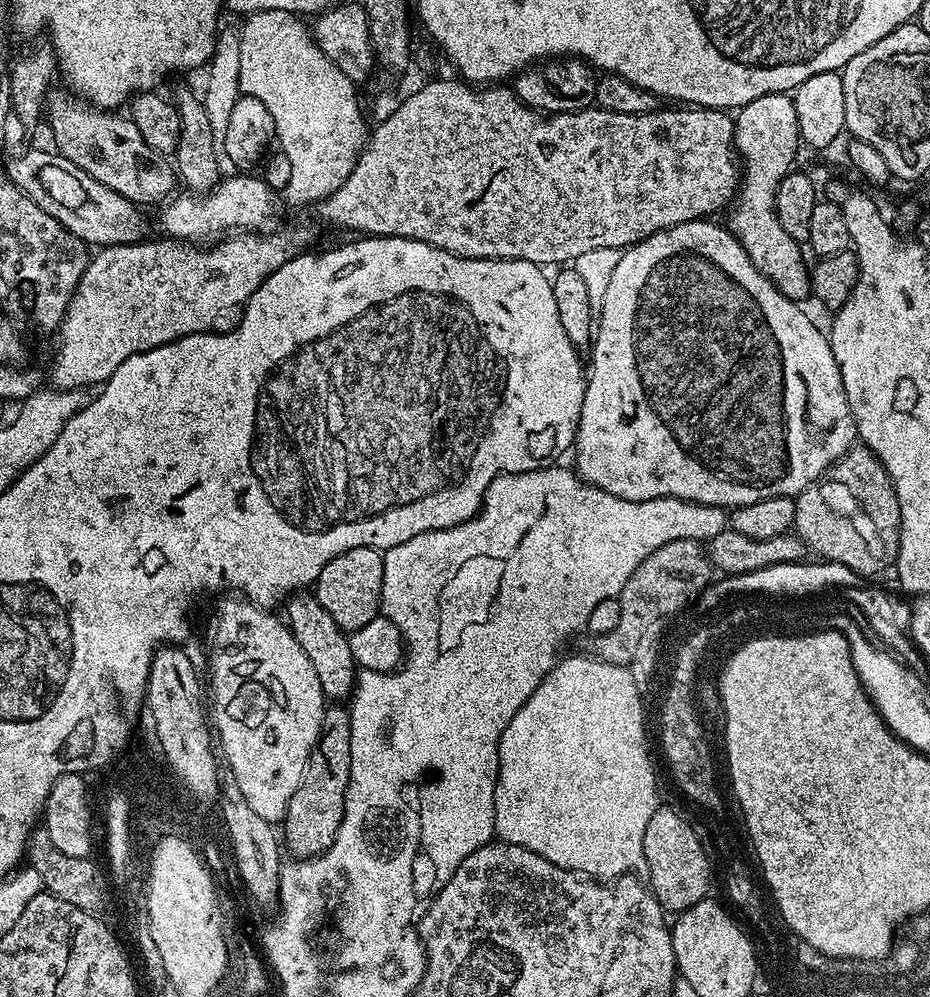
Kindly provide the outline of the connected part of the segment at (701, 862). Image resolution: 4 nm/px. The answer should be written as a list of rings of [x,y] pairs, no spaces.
[[[657,807],[654,818],[646,825],[646,838],[642,838],[644,861],[648,867],[647,883],[654,899],[668,914],[679,914],[698,902],[709,899],[712,888],[712,860],[704,849],[698,833],[680,812],[672,808]]]

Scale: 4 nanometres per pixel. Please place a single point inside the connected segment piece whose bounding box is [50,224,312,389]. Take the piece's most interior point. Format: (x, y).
(132, 298)

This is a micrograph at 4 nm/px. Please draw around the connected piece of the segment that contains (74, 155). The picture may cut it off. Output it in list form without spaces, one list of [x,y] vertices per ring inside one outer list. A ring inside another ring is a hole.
[[[62,90],[53,91],[44,107],[58,153],[81,166],[86,174],[104,186],[138,205],[163,203],[178,182],[173,163],[146,145],[131,118],[120,118],[117,113],[95,108],[69,91]]]

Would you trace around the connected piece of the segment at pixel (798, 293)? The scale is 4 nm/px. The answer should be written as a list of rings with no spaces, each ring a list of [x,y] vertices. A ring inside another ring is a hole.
[[[771,92],[739,109],[734,116],[734,139],[742,161],[742,183],[727,213],[726,227],[742,250],[746,250],[752,265],[767,276],[783,296],[803,301],[803,296],[807,297],[810,292],[810,268],[807,263],[804,265],[801,245],[782,230],[782,222],[776,217],[776,188],[780,179],[793,171],[796,151],[802,148],[798,114],[791,95]]]

